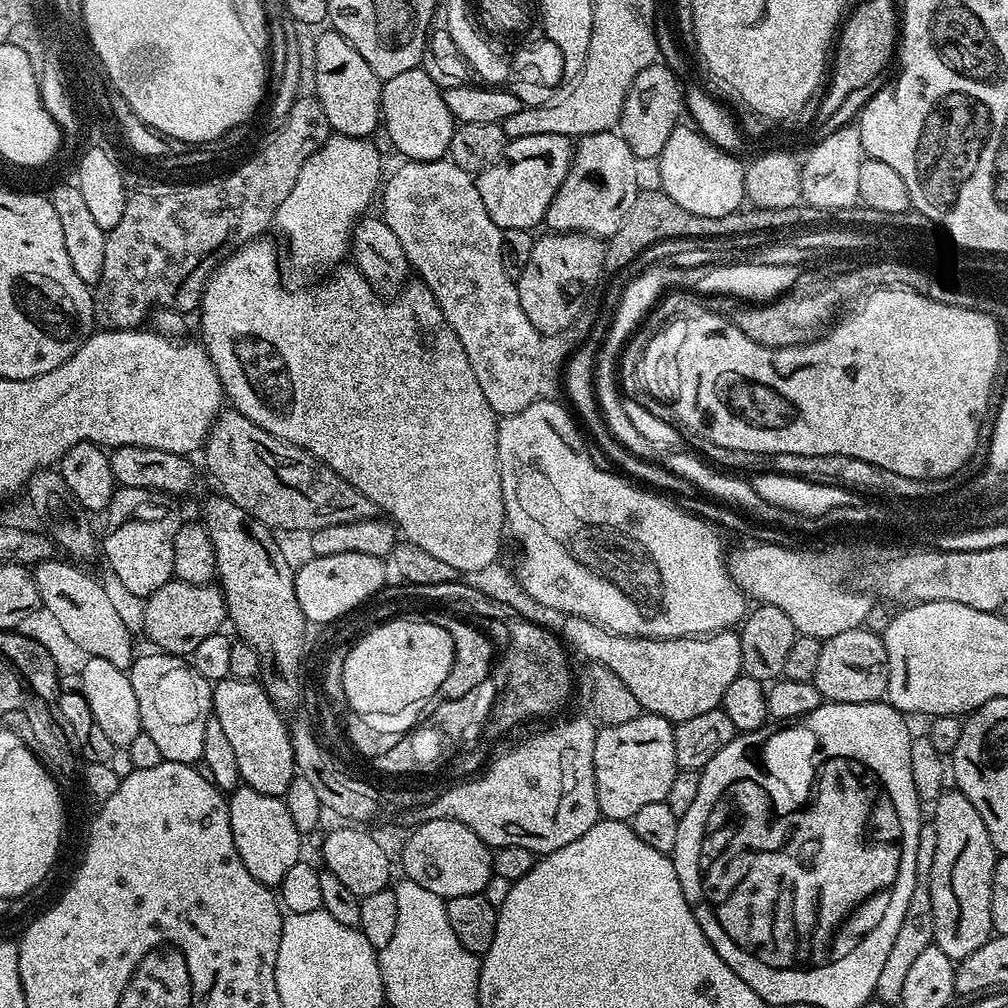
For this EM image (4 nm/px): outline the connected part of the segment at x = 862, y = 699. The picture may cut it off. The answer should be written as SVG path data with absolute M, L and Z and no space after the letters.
M861 626L846 630L846 634L834 634L834 638L823 641L814 683L821 697L833 704L874 704L883 701L888 694L888 659L883 635Z

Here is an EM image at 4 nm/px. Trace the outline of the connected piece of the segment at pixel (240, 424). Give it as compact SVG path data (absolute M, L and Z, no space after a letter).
M224 410L217 415L215 422L208 429L208 439L204 441L202 457L210 475L216 479L221 493L230 502L242 506L246 514L250 514L266 527L284 532L305 532L311 534L326 526L338 526L342 522L358 522L359 520L375 520L378 509L366 494L362 494L350 482L346 482L330 466L326 466L318 458L314 458L306 450L293 444L274 438L262 426L254 426L250 418L241 412Z

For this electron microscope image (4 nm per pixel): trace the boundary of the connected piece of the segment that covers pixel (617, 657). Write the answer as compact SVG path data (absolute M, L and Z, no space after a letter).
M577 616L567 617L563 621L563 628L563 643L573 653L581 652L586 658L585 661L614 670L614 674L618 674L618 678L626 682L626 687L632 691L634 698L638 698L645 713L661 716L673 722L695 718L697 714L706 714L706 710L721 707L724 703L726 686L730 686L734 678L742 675L742 646L739 635L732 630L713 632L703 638L683 636L677 640L643 640L637 636L619 636L586 618Z

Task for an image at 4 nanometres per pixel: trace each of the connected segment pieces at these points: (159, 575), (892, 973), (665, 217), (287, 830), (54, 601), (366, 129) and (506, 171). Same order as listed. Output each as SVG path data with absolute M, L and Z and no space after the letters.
M117 487L108 503L108 525L102 532L102 556L108 559L114 575L132 596L147 598L173 579L174 534L182 523L180 508L173 497L154 490Z
M930 822L920 825L918 834L918 858L916 859L916 885L914 894L910 894L910 906L906 906L906 918L902 918L902 926L894 937L894 946L890 946L890 954L878 977L875 999L884 1004L899 1005L902 998L902 985L906 983L918 954L932 945L934 934L934 910L930 906L930 866L934 862L934 845L938 842L938 834L934 834L934 826Z
M655 191L637 192L634 206L630 206L626 218L622 218L622 226L618 226L613 236L607 237L604 245L604 266L609 273L622 270L622 266L630 266L630 262L634 262L638 254L646 250L646 246L654 246L654 242L674 238L700 240L711 237L731 237L742 235L744 232L767 233L768 228L788 228L791 224L800 224L803 220L816 220L822 216L821 209L807 206L779 208L778 210L748 206L739 212L722 214L722 218L702 218L702 214L690 214L690 210L678 206L678 202L674 202L674 198L670 198L664 191Z
M247 786L237 788L227 797L227 802L230 834L234 834L234 846L238 846L242 866L246 866L246 870L250 870L250 874L258 878L258 882L275 889L282 882L282 878L286 878L286 873L302 859L302 834L298 826L294 826L290 810L286 810L281 797L262 794Z
M60 559L43 560L35 565L34 575L41 605L55 615L55 620L66 630L67 637L76 642L87 657L106 658L106 662L113 666L125 670L131 668L134 659L132 632L123 614L116 609L111 594L90 573L80 569L83 567Z
M327 30L316 40L316 53L312 56L312 76L316 79L314 95L326 110L333 133L354 138L371 137L381 123L380 89L382 81L366 66L366 58L334 30Z
M530 134L523 136L517 140L509 140L504 153L498 158L498 162L494 162L494 166L490 166L486 170L482 170L475 177L476 185L478 186L478 194L482 197L482 206L486 206L486 214L490 214L490 218L495 222L501 230L506 228L527 228L529 230L535 229L535 224L538 226L544 224L544 212L550 206L550 202L554 198L554 194L558 194L558 186L562 186L562 182L566 178L566 174L572 165L572 157L574 155L574 144L571 139L562 134Z

